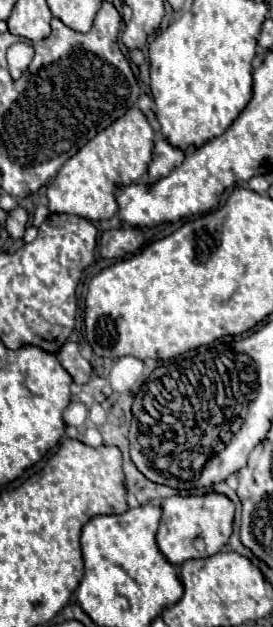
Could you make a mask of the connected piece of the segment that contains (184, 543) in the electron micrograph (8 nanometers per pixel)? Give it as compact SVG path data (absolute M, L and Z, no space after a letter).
M209 492L201 496L175 494L161 500L161 504L163 504L163 516L157 532L157 544L171 564L181 566L191 558L213 556L221 552L221 548L229 542L229 536L233 532L235 504L225 494L219 492Z

